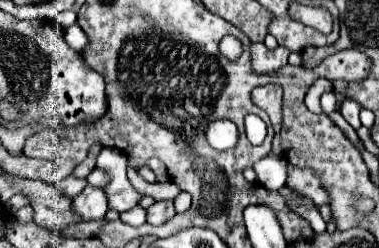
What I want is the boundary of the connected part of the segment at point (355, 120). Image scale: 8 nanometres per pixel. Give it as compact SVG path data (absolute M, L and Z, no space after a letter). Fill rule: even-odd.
M345 99L343 103L341 103L341 115L345 117L345 121L353 127L353 129L359 129L361 127L361 121L359 121L359 111L361 111L361 107L357 105L357 101L349 101L349 99Z

